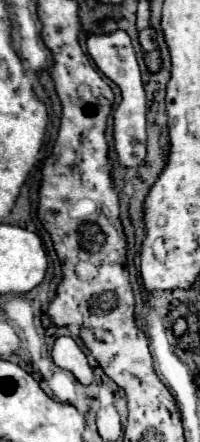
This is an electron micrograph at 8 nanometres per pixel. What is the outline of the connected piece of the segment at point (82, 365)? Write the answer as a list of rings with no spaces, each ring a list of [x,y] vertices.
[[[70,336],[56,338],[54,348],[52,348],[52,358],[54,358],[56,366],[70,370],[82,384],[92,384],[92,380],[94,380],[92,368],[88,364],[86,354],[82,352],[82,348],[78,346],[78,342],[74,338],[70,338]]]

